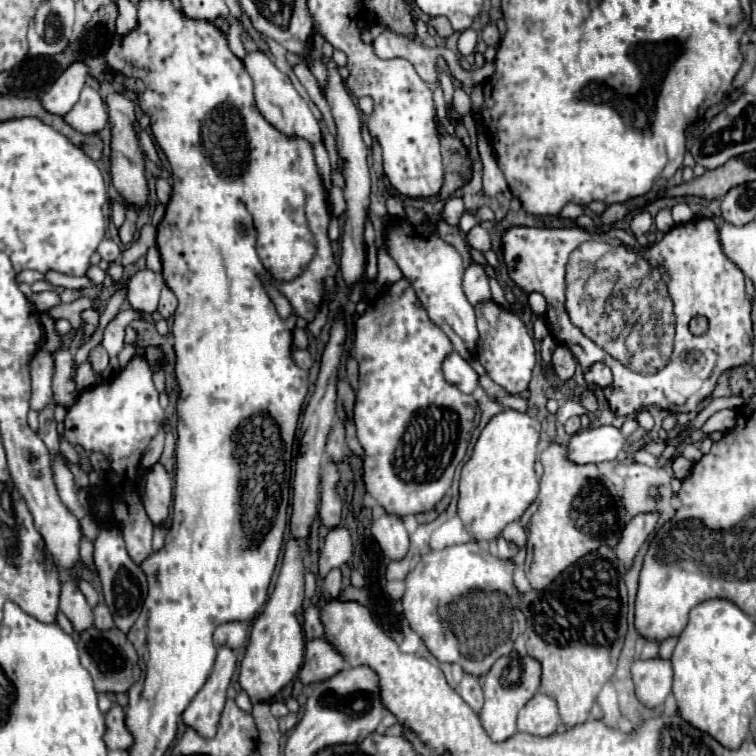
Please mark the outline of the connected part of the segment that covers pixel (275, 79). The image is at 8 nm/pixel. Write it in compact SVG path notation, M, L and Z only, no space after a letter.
M251 52L243 58L245 62L245 68L249 68L249 76L253 78L253 84L255 84L255 106L257 110L263 114L263 118L273 126L277 128L279 132L283 132L285 136L289 138L303 138L307 140L311 146L313 146L313 154L315 154L315 164L319 168L319 176L321 176L321 182L325 186L325 190L329 192L331 188L331 166L329 166L329 156L327 156L327 150L323 146L323 138L321 138L321 130L319 130L319 124L313 116L313 112L309 110L307 102L299 96L299 92L293 88L291 80L281 74L275 64L273 64L273 58L269 58L269 54L265 52Z

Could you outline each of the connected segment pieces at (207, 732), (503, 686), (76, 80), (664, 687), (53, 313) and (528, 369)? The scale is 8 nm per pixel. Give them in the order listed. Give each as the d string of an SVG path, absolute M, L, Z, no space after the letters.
M227 646L219 648L219 654L215 658L215 666L207 684L197 692L197 696L191 700L191 704L183 712L183 722L195 728L201 736L211 738L215 734L221 710L225 706L225 692L235 672L235 666L237 666L235 650Z
M513 652L511 656L503 656L493 664L489 674L485 676L485 684L483 684L485 704L479 712L481 726L493 742L503 742L517 732L517 712L539 690L539 680L541 680L539 662L529 656L519 656Z
M73 60L71 66L43 94L41 98L43 106L49 112L65 116L77 104L87 76L89 76L89 66L83 60Z
M649 658L649 660L635 660L631 666L633 682L637 698L649 706L655 708L665 702L667 694L673 686L673 664L665 658Z
M79 298L79 300L75 300L75 302L71 302L71 304L57 304L57 306L53 306L51 310L49 310L49 316L53 318L53 320L59 320L59 318L67 318L69 322L71 322L71 326L75 328L75 330L79 330L81 328L81 324L83 324L83 312L85 310L89 310L89 308L93 308L95 306L95 302L91 300L91 298Z
M491 300L489 304L487 302L475 304L475 314L477 314L477 330L479 330L475 358L489 372L493 382L507 388L507 392L511 392L511 394L525 392L529 386L529 380L531 380L535 360L537 360L535 344L533 344L533 338L525 326L525 322L511 308L505 308L501 304L497 304L495 300Z

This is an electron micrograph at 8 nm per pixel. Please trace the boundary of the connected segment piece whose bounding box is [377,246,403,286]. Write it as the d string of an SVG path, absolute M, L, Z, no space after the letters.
M381 246L381 250L379 250L379 276L377 276L379 284L381 284L381 286L395 284L401 276L403 276L403 274L401 274L399 266L395 264L395 260L393 260L393 258L385 252L385 248Z

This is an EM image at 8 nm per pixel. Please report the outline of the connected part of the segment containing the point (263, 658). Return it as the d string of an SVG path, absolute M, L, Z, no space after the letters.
M289 538L285 546L285 556L283 556L283 566L275 584L273 594L269 596L265 610L259 614L259 618L253 624L251 636L249 636L249 646L245 650L245 658L241 662L241 674L239 682L241 688L249 694L251 702L263 702L271 696L275 696L285 684L289 684L301 664L303 664L303 654L305 654L305 640L301 626L297 622L297 608L303 604L303 546L305 542L299 538Z

